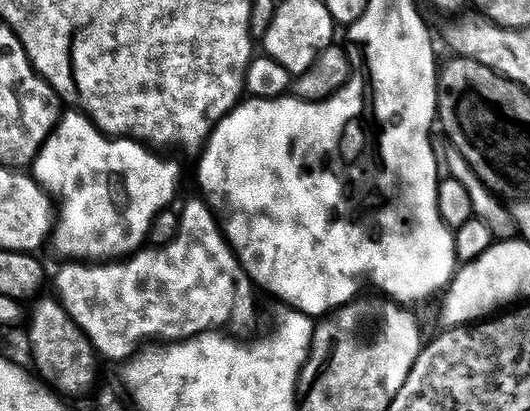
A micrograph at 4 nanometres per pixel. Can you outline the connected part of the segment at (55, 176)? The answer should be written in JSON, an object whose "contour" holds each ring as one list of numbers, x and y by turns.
{"contour":[[68,112,60,119,56,131,46,140,34,163,34,177,63,209,50,238,64,260,79,260,100,264,105,260,120,260,131,256,148,242,154,220,169,209,180,186,180,166,168,158,159,158,145,143,131,138,104,134,83,112]]}

